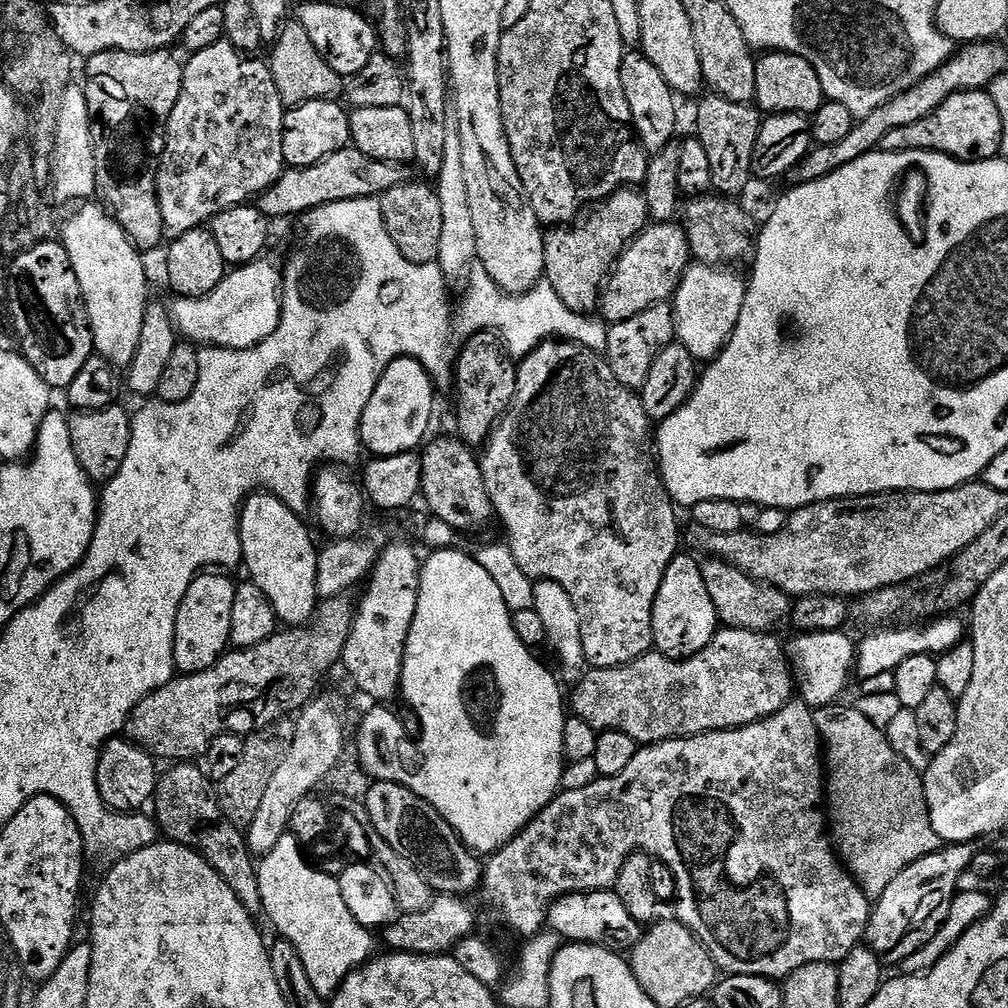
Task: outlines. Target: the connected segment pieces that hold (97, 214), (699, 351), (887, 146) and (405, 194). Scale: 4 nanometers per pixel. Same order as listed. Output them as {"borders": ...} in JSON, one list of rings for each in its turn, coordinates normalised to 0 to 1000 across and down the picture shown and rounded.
{"borders":[[[[87,200],[76,206],[79,207],[64,222],[63,219],[62,241],[83,293],[94,352],[123,367],[131,360],[141,335],[141,319],[149,301],[147,274],[139,259],[140,251],[106,205]]],[[[688,261],[679,269],[679,275],[671,286],[671,293],[666,299],[667,312],[671,314],[671,337],[692,359],[705,359],[722,341],[722,336],[728,331],[728,323],[732,323],[732,312],[736,312],[738,291],[740,289],[739,275],[729,274],[729,269],[718,264]]],[[[953,89],[948,91],[931,109],[927,109],[915,121],[907,121],[907,125],[895,125],[895,129],[887,129],[875,137],[872,150],[902,151],[934,151],[945,155],[948,159],[963,161],[966,159],[987,159],[993,154],[994,117],[990,113],[990,105],[986,97],[976,89]]],[[[428,182],[396,183],[383,188],[376,195],[376,200],[383,232],[387,232],[399,256],[412,262],[430,261],[435,252],[435,243],[438,241],[438,200],[435,200],[432,186]]]]}

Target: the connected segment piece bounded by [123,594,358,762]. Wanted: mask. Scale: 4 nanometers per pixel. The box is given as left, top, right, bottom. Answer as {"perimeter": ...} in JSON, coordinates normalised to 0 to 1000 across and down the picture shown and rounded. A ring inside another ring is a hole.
{"perimeter":[[[342,589],[318,594],[309,615],[297,621],[276,625],[271,631],[264,633],[264,637],[256,637],[256,641],[227,645],[215,659],[208,661],[208,665],[200,665],[188,671],[176,670],[168,679],[153,685],[148,690],[141,692],[137,700],[133,700],[129,712],[123,718],[122,729],[130,738],[142,742],[156,755],[194,756],[205,751],[206,741],[208,736],[212,736],[212,732],[229,726],[233,730],[245,732],[251,726],[258,726],[269,718],[297,707],[318,686],[317,678],[320,677],[321,670],[332,659],[334,662],[338,658],[343,633],[347,633],[355,602],[354,596],[348,595],[349,593]]]}

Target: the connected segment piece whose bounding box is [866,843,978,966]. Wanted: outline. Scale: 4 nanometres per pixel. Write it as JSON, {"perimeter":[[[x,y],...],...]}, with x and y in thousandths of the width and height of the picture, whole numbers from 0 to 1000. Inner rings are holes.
{"perimeter":[[[967,836],[940,837],[932,845],[899,859],[867,895],[861,910],[859,939],[881,958],[892,958],[907,942],[915,942],[931,927],[931,919],[938,915],[942,895],[953,880],[952,872],[957,871],[969,842]]]}

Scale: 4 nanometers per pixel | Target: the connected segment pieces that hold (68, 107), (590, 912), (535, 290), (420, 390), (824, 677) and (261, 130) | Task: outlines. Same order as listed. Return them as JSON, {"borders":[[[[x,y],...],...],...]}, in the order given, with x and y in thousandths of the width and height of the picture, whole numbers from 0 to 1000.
{"borders":[[[[72,85],[62,93],[62,106],[58,108],[58,129],[54,137],[54,157],[52,158],[52,193],[57,199],[60,198],[79,198],[75,200],[87,200],[95,194],[95,162],[93,161],[93,137],[91,136],[91,122],[89,121],[89,107],[85,101],[85,93],[82,86]]],[[[610,884],[570,885],[564,889],[555,889],[544,900],[543,920],[557,928],[560,935],[569,937],[591,937],[595,940],[605,940],[608,944],[622,945],[633,936],[637,919],[621,904],[621,899],[611,890]]],[[[472,264],[466,271],[464,284],[464,295],[456,306],[457,323],[464,325],[465,330],[491,327],[504,352],[509,355],[525,353],[534,342],[549,335],[559,335],[586,349],[598,351],[601,347],[604,322],[598,316],[584,315],[565,308],[543,280],[532,282],[519,294],[505,294],[497,290],[490,276],[486,276],[480,266]]],[[[398,353],[397,356],[387,359],[385,366],[378,371],[375,383],[371,383],[367,399],[363,399],[363,407],[357,420],[358,441],[364,447],[366,444],[370,453],[413,448],[426,432],[424,429],[429,421],[432,391],[434,392],[429,374],[414,357]]],[[[840,626],[794,627],[786,636],[781,636],[782,658],[788,672],[788,683],[793,693],[803,702],[820,702],[841,683],[841,674],[846,674],[849,661],[850,640],[840,631]]],[[[226,40],[212,42],[204,50],[186,57],[181,89],[167,118],[163,152],[155,174],[155,195],[161,208],[163,229],[174,236],[203,225],[220,208],[253,199],[276,181],[284,166],[280,153],[283,106],[272,85],[269,66],[258,58],[236,51]]]]}

